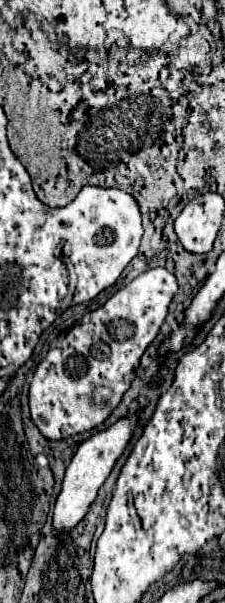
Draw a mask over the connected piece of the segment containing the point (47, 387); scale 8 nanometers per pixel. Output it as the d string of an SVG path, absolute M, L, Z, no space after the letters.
M167 268L147 270L133 278L119 292L115 292L101 308L85 314L67 334L51 342L49 352L37 366L29 388L31 418L45 438L63 440L67 436L93 430L95 426L105 422L111 410L121 402L125 390L131 386L131 380L135 378L135 370L139 366L139 358L143 356L145 348L155 340L175 294L177 280Z

